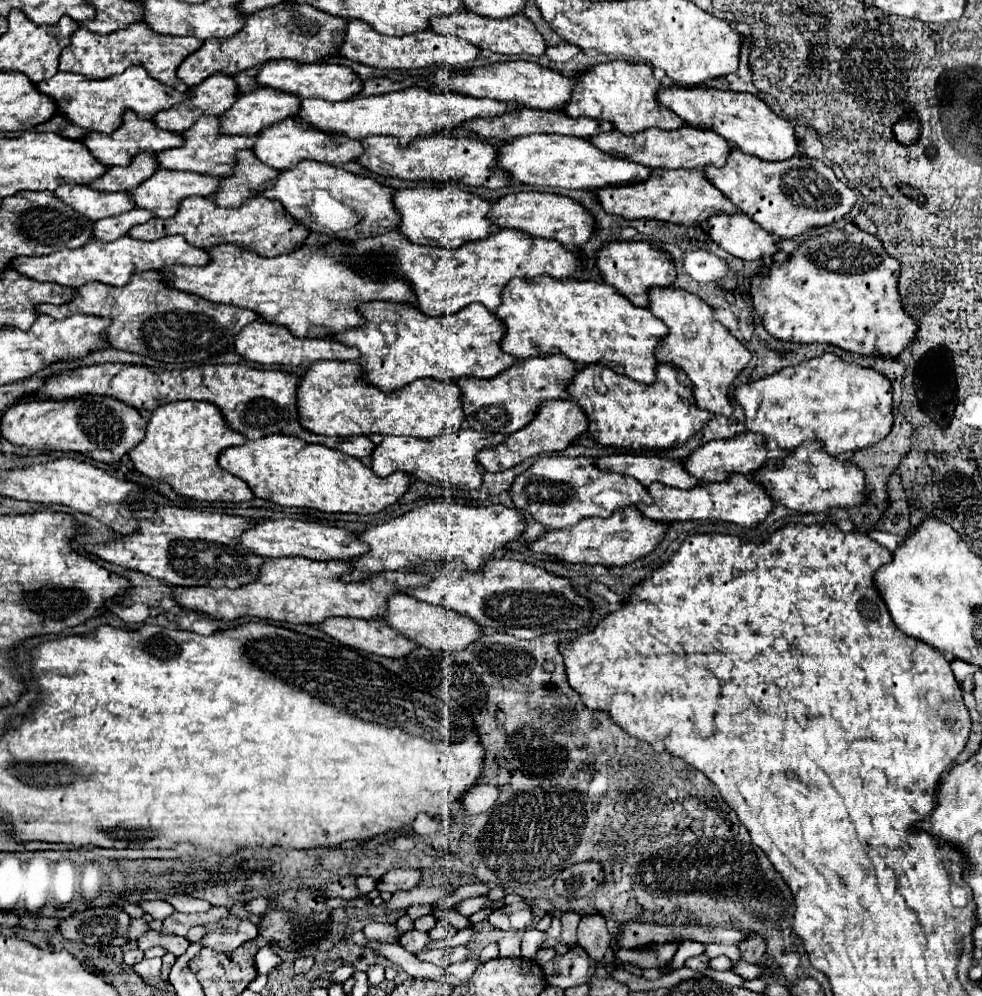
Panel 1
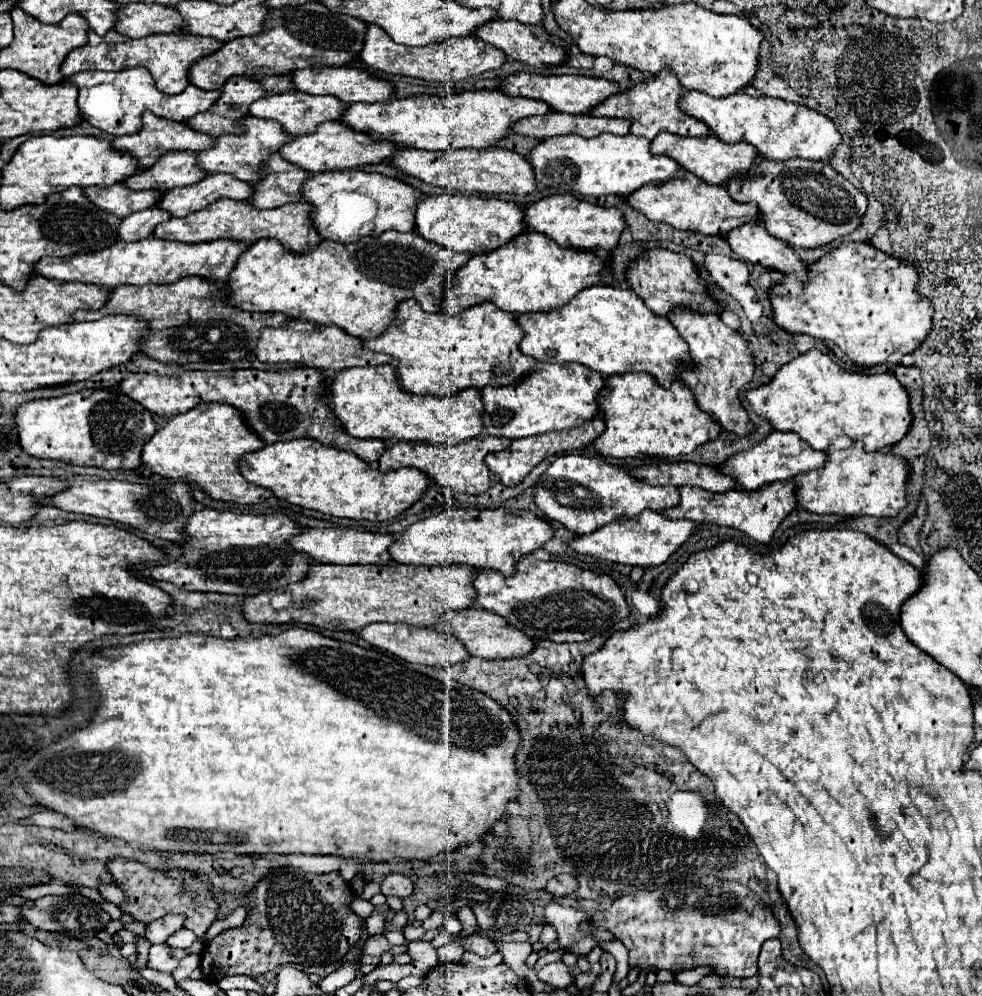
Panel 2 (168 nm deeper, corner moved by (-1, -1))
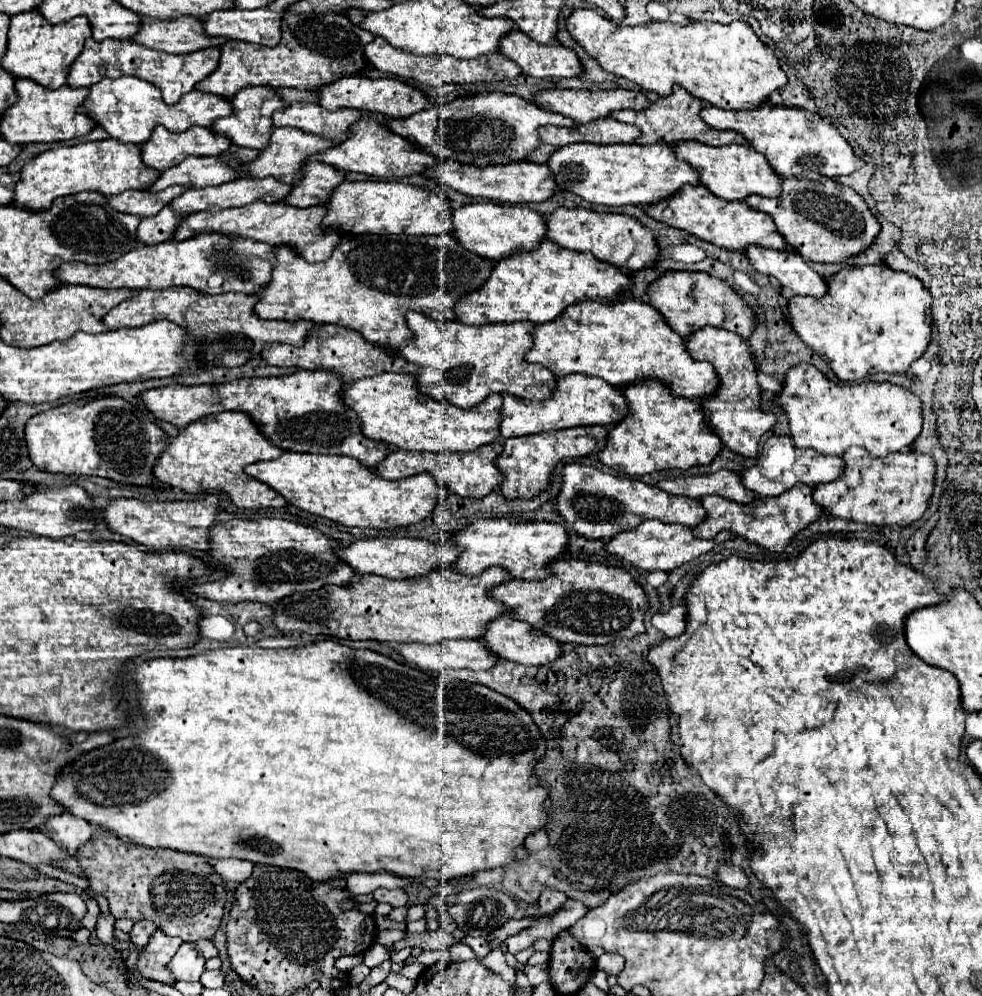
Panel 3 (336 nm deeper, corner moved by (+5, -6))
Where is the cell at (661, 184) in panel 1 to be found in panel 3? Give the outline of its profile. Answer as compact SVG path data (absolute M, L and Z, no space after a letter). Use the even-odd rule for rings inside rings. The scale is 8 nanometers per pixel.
M683 186L675 198L667 198L667 202L659 202L659 206L649 206L647 214L655 220L661 220L667 226L685 230L705 242L711 242L719 248L743 252L749 246L765 246L775 250L789 250L785 238L775 230L773 218L763 214L745 202L723 202L719 196L711 194L705 186Z

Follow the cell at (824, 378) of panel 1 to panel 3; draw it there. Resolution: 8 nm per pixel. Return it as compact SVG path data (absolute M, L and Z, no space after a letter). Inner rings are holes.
M797 364L787 372L777 402L787 412L795 444L815 448L821 454L845 454L849 446L861 446L869 454L887 456L909 448L923 426L921 400L911 390L889 382L839 386L811 364Z

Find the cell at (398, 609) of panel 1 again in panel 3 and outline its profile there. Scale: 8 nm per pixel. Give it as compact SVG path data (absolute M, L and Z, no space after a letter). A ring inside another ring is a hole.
M501 616L493 622L487 624L487 632L483 636L483 642L487 644L489 650L495 650L495 654L499 654L499 658L509 660L509 662L517 662L523 666L541 666L541 664L551 664L555 662L555 658L559 658L563 654L563 644L559 644L559 640L531 628L527 622L521 622L513 616Z

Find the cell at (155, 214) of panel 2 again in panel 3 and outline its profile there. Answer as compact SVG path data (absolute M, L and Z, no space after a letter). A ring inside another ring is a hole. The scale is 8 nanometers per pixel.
M165 206L157 216L153 218L145 218L139 224L137 236L141 238L143 244L161 244L173 238L177 226L181 224L183 216L175 214L171 206Z

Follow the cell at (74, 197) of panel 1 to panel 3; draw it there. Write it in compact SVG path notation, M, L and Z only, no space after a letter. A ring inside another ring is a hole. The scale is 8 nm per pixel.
M171 186L163 192L151 192L151 190L127 190L123 194L111 196L109 202L111 206L115 206L115 210L125 212L125 214L135 214L141 218L147 216L155 216L159 214L159 210L167 204L171 204L173 198L181 196L185 190L189 190L191 186Z

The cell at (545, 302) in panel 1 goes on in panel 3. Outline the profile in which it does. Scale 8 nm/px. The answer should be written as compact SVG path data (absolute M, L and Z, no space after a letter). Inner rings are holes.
M621 300L621 302L579 302L579 306L567 308L567 314L559 318L559 322L549 322L547 326L535 326L533 330L533 348L527 352L527 360L549 368L555 376L567 374L585 374L597 376L609 382L615 388L625 388L639 380L661 380L671 386L675 396L683 398L705 398L711 396L719 388L719 378L711 362L699 362L691 358L685 348L685 340L665 322L663 314L655 310L651 304L639 300Z

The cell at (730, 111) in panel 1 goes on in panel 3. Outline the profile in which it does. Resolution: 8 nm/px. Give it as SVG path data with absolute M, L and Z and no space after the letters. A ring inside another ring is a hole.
M705 106L701 110L701 118L717 128L717 130L735 130L747 138L747 144L761 152L771 168L783 178L807 178L819 180L823 176L837 180L839 176L847 176L863 166L863 158L859 158L851 144L839 134L839 130L819 114L801 108L785 108L785 106L761 106L759 110L723 110L715 106Z

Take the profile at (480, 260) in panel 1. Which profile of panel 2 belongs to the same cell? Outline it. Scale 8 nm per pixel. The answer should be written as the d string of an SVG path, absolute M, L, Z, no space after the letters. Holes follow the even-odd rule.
M537 231L521 233L499 249L473 255L455 273L455 285L445 291L443 311L447 315L459 315L483 301L491 301L501 311L509 313L551 311L565 305L581 289L597 285L601 269L603 259L599 259L593 251L559 247L547 235Z

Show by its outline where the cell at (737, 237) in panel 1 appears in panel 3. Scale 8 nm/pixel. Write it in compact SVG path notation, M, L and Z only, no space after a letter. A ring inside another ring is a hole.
M751 246L745 250L747 258L761 274L773 276L781 286L793 290L799 296L825 296L827 282L819 276L797 252L779 252L771 248Z

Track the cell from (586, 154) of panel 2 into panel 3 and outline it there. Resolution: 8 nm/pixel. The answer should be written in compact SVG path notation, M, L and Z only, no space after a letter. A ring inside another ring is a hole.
M579 142L559 148L549 158L549 168L557 180L559 190L567 190L585 202L599 206L641 204L649 206L673 196L681 186L699 186L699 172L675 156L675 148L667 144L641 146L641 144L589 144Z

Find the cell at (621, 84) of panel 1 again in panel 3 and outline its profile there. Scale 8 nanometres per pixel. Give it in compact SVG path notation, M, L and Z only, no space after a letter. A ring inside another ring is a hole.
M675 86L673 94L667 98L659 98L655 104L651 104L649 108L637 112L637 110L619 110L615 114L611 114L611 118L625 122L625 124L633 124L641 128L641 136L637 138L639 144L657 144L657 142L667 142L667 144L677 144L677 142L703 142L709 146L723 146L723 144L747 144L747 140L733 132L733 130L715 130L709 124L705 124L699 116L699 112L703 110L703 102L699 98L695 98L693 94L689 94L687 90L683 90L681 86Z

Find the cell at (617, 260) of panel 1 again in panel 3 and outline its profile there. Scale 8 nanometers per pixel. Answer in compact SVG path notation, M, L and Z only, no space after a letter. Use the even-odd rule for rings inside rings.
M667 272L649 286L651 306L659 308L669 326L683 338L695 334L703 326L717 326L749 338L757 326L757 316L749 304L725 280L703 272Z

